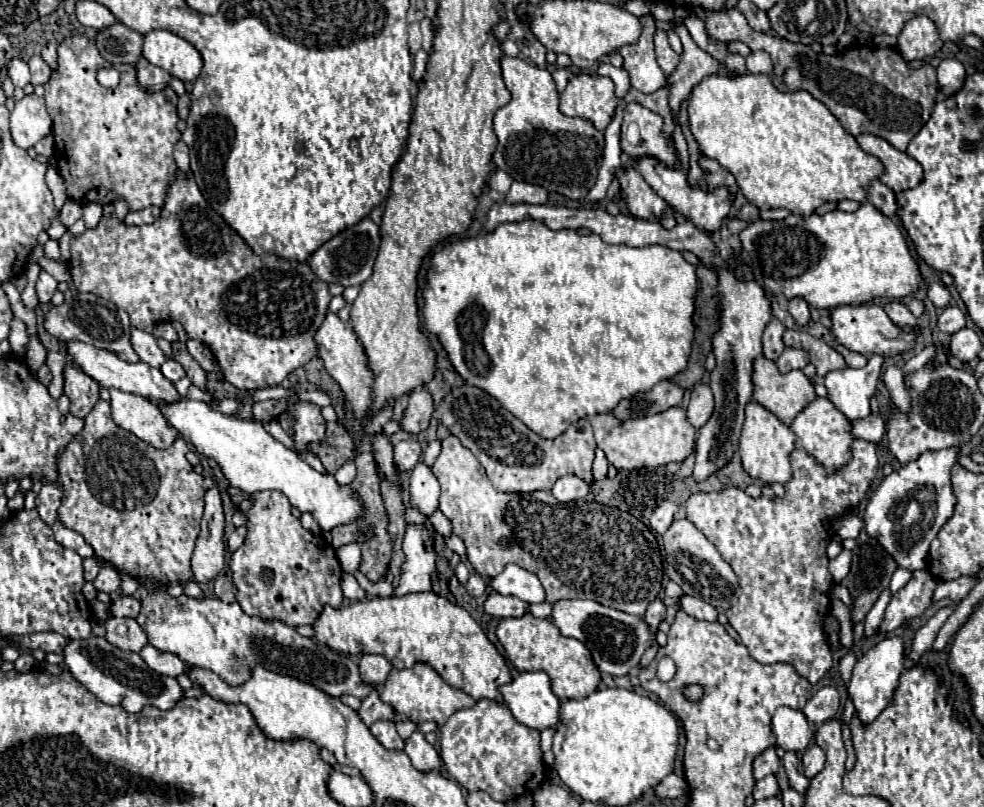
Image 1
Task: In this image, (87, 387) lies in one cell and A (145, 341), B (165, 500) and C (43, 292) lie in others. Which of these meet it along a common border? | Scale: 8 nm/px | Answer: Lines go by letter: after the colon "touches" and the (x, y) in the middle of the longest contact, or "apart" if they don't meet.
A: apart
B: touches (91, 409)
C: apart

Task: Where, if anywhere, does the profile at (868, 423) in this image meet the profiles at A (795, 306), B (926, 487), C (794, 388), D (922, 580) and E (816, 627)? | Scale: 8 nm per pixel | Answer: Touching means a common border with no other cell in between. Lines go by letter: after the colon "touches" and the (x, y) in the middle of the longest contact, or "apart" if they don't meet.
A: apart
B: apart
C: apart
D: apart
E: touches (866, 440)

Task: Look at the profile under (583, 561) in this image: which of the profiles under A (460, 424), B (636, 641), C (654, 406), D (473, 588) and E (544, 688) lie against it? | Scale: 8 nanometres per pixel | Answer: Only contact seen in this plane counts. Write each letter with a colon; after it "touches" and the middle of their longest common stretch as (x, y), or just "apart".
A: touches (486, 472)
B: touches (599, 603)
C: apart
D: touches (480, 575)
E: apart

